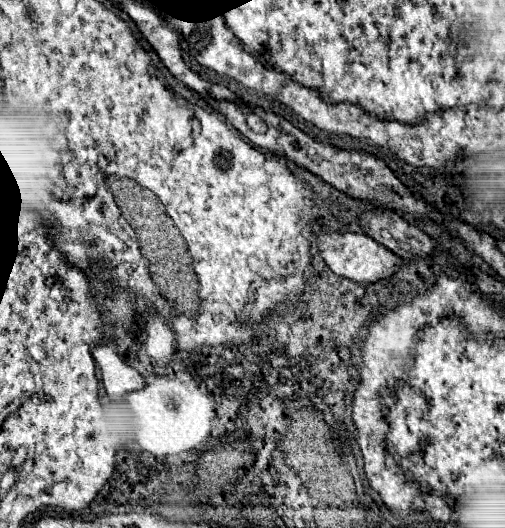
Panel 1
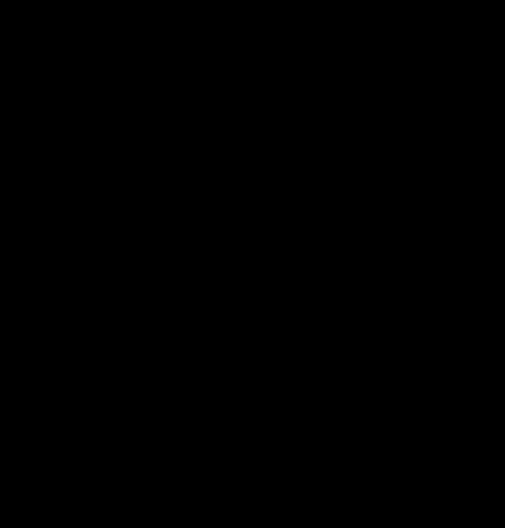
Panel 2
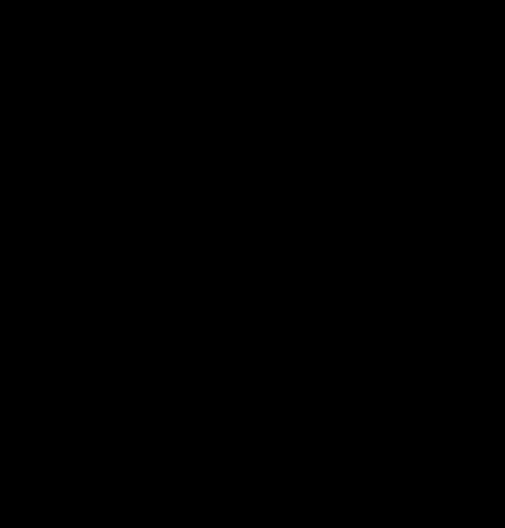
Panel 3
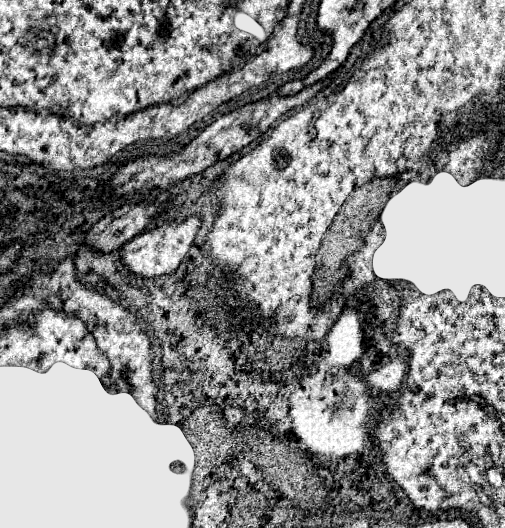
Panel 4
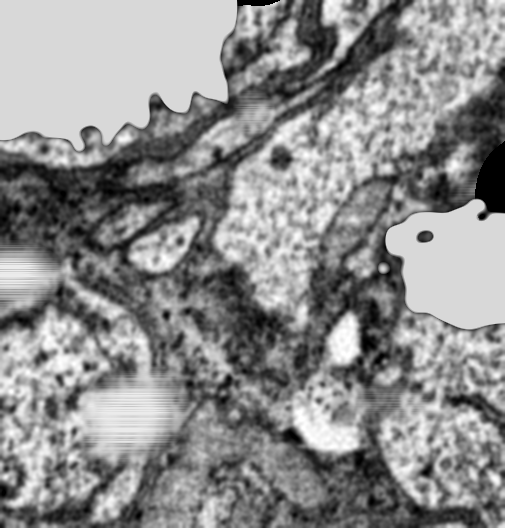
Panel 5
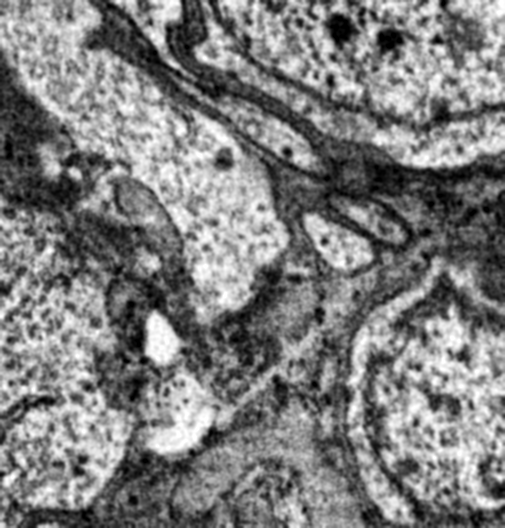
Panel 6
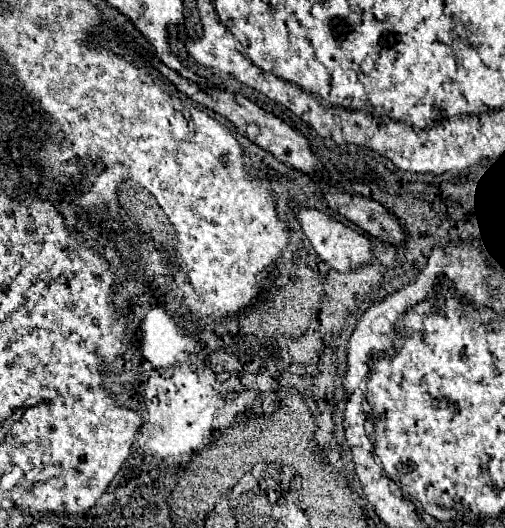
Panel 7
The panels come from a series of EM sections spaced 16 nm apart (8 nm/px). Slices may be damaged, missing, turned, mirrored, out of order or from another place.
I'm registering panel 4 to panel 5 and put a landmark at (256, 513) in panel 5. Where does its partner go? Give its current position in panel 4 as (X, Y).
(256, 513)

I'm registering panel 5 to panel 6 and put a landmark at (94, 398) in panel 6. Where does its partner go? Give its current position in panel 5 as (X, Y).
(410, 398)

